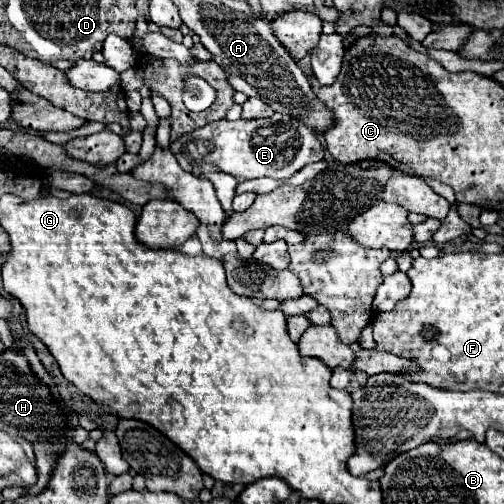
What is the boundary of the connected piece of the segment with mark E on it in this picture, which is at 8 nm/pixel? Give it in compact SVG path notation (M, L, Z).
M281 113L255 121L215 121L201 129L195 129L193 133L183 135L169 149L183 171L191 171L193 167L201 167L203 163L213 163L223 173L229 173L237 179L287 179L289 175L295 175L301 167L321 161L325 153L319 137L309 127Z

